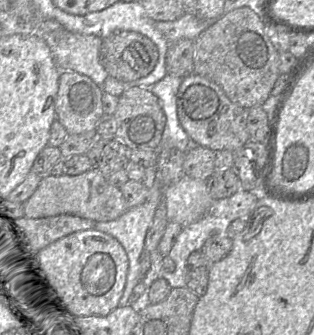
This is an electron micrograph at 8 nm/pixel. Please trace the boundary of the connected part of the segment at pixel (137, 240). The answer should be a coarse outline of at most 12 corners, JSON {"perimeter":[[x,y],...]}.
{"perimeter":[[158,186],[144,203],[115,220],[95,223],[114,237],[129,260],[119,306],[142,279],[139,257],[160,204]]}

